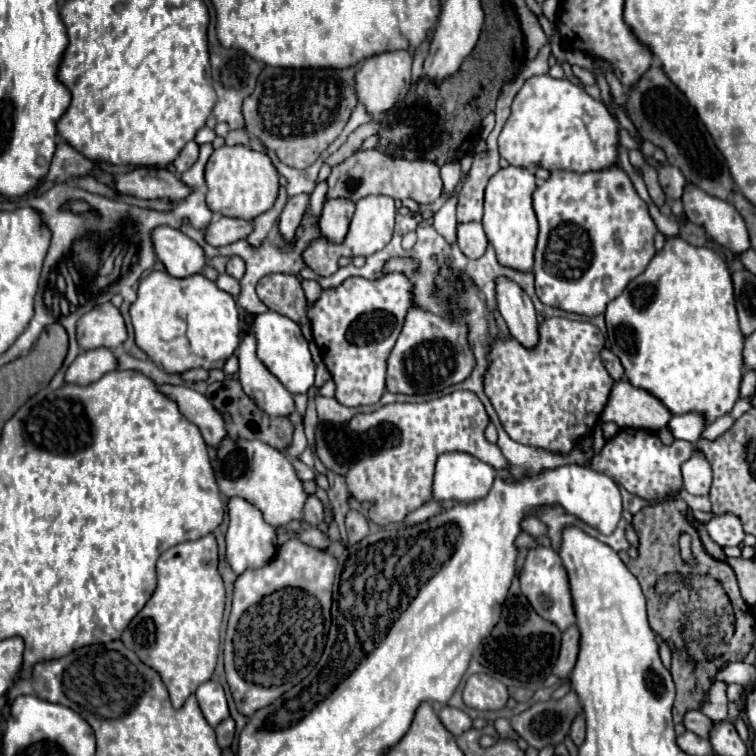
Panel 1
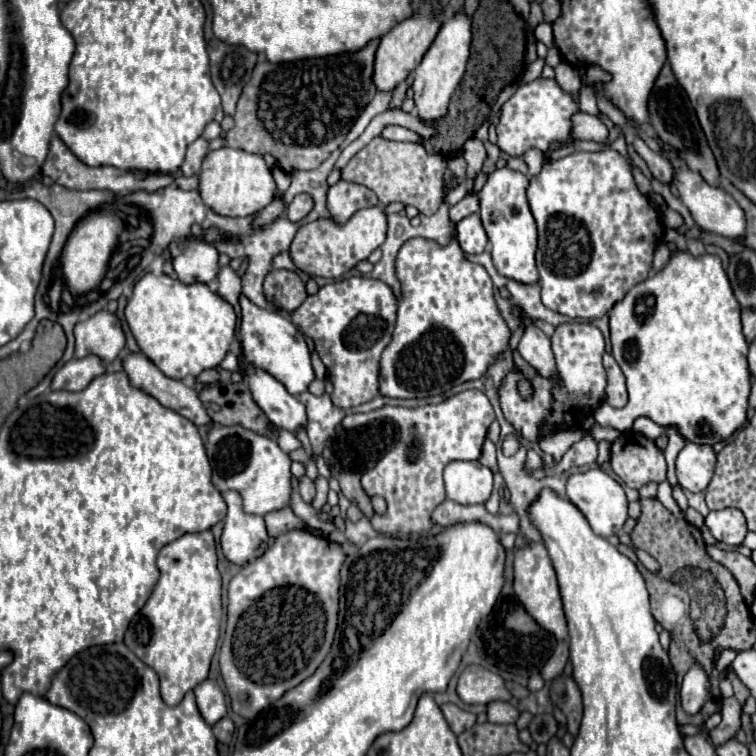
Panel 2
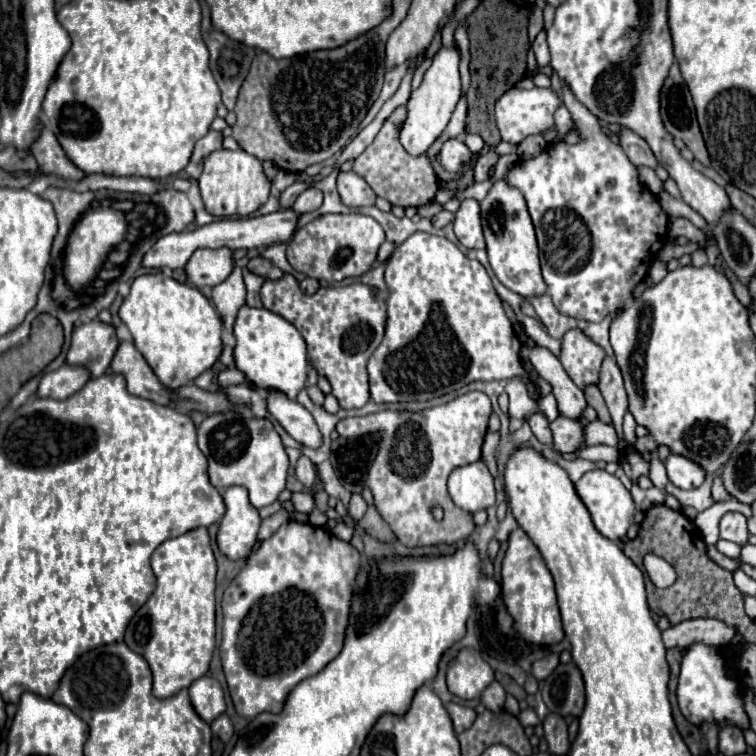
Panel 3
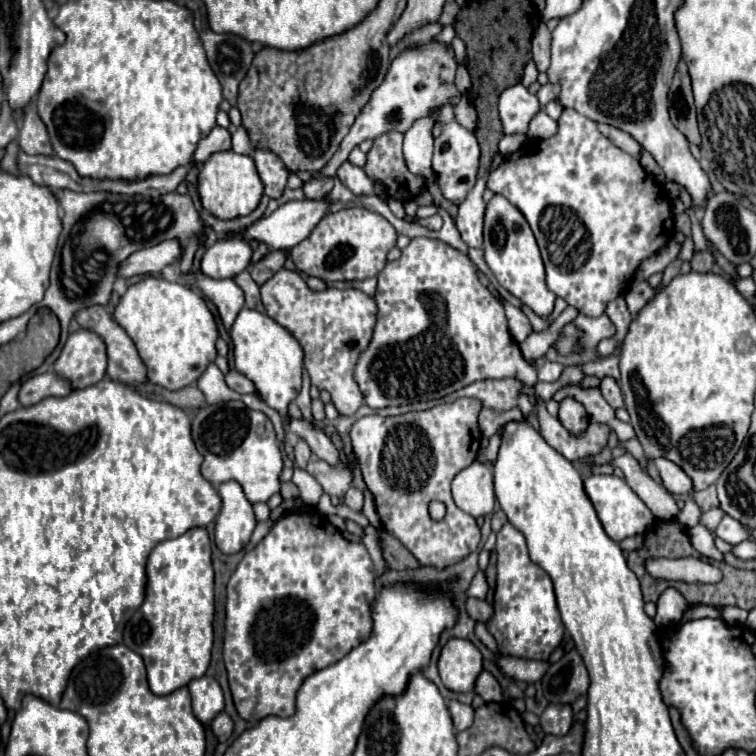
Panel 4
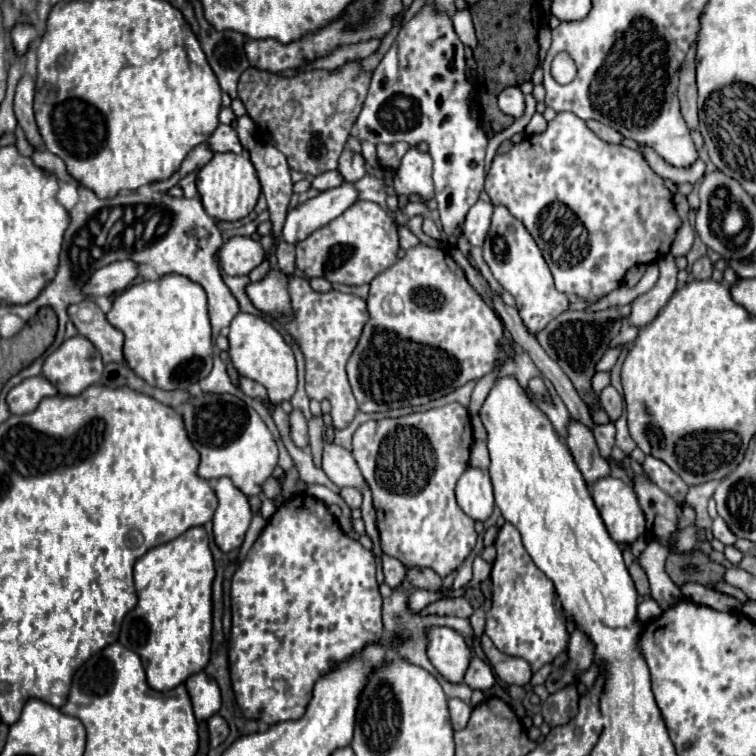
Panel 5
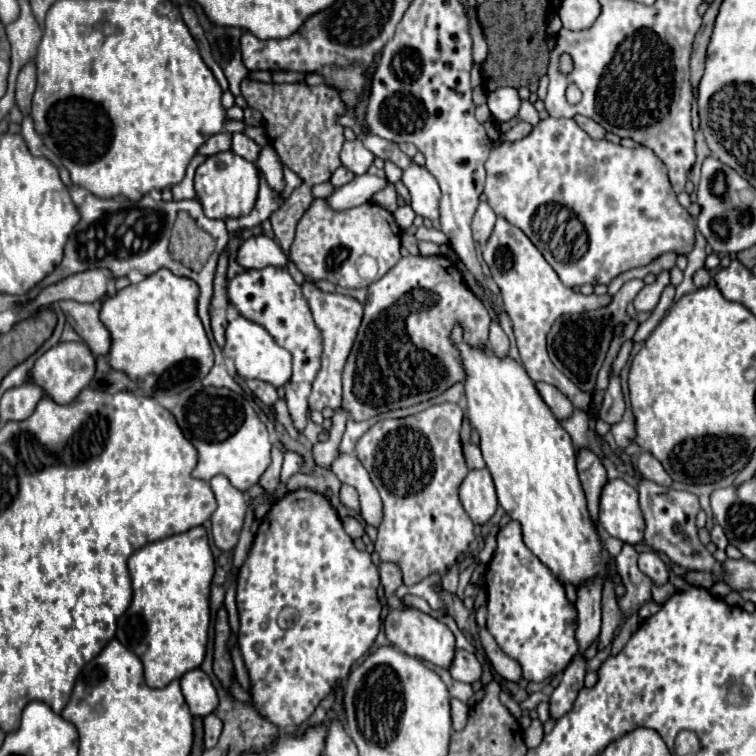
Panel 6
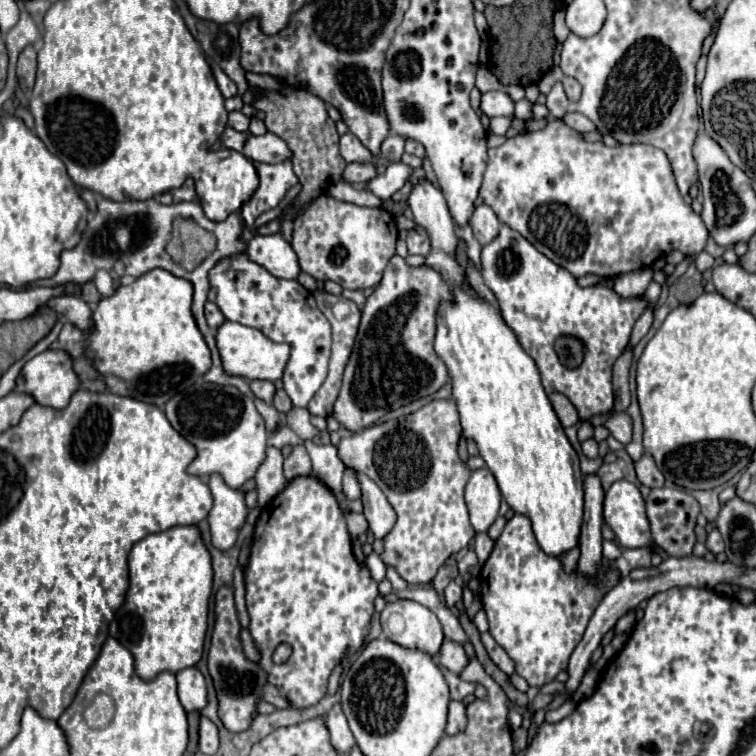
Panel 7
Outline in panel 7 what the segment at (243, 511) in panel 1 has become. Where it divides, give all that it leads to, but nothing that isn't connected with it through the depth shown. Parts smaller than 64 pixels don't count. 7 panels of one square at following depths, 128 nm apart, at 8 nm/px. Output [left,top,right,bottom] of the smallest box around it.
[208,474,246,550]

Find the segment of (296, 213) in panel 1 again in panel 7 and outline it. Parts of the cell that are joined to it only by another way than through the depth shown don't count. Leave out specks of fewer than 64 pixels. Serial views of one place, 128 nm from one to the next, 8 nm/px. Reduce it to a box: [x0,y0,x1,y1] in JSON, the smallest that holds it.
[344,164,376,184]

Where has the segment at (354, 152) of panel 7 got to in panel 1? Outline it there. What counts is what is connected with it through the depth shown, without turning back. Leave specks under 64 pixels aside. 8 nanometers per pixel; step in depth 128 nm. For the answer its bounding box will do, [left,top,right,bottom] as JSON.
[320,200,356,242]

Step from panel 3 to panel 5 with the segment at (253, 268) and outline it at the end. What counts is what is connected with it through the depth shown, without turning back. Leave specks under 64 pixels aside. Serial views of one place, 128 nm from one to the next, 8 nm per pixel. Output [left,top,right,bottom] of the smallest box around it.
[278,242,296,276]

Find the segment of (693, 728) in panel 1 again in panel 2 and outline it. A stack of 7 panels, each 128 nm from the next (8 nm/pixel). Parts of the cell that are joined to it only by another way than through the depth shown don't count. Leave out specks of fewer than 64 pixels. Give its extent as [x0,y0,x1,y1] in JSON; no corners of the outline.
[710,698,742,746]

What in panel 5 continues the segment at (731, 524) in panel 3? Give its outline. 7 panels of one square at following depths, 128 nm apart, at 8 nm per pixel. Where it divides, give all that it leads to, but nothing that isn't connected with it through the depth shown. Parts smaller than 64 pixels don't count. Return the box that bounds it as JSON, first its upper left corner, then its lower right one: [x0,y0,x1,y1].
[712,518,736,546]

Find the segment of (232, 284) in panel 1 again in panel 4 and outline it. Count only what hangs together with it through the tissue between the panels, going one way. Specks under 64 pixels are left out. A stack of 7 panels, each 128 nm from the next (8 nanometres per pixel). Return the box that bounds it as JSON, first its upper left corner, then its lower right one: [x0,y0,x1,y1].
[230,308,304,462]

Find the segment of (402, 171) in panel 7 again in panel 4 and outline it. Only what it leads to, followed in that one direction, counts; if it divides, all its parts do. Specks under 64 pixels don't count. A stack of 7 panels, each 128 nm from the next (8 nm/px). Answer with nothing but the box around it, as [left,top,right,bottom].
[244,196,330,250]

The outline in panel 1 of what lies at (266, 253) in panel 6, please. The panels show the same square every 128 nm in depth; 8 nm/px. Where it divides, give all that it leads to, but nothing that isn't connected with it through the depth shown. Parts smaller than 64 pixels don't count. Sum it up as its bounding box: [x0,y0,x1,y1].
[152,226,206,278]

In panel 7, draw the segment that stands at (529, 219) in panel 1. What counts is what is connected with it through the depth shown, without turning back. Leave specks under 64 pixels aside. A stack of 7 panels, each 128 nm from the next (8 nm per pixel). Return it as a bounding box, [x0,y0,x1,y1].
[482,226,648,420]

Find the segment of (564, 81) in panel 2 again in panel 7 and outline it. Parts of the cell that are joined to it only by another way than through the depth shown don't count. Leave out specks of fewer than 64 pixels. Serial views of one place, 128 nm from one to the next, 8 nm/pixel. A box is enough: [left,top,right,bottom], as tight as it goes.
[480,120,708,278]

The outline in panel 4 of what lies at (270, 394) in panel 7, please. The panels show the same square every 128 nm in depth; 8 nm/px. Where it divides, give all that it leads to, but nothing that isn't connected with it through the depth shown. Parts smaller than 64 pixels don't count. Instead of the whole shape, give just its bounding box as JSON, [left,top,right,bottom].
[226,376,256,394]

